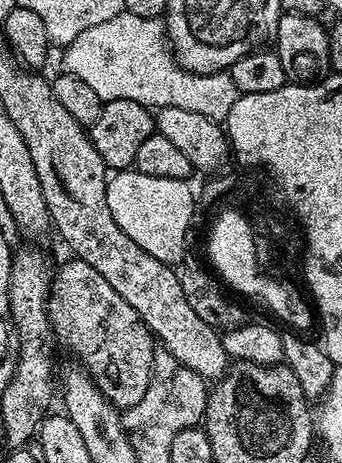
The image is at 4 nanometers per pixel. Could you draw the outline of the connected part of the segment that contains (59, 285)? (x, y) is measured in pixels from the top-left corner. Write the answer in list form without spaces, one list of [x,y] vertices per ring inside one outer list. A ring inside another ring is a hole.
[[[77,257],[69,258],[69,260],[69,263],[64,263],[60,268],[55,268],[54,278],[52,280],[52,289],[48,293],[48,326],[51,334],[53,336],[56,334],[57,341],[60,342],[61,345],[64,346],[65,349],[81,363],[79,366],[83,368],[92,382],[96,384],[96,388],[98,388],[98,390],[100,390],[100,392],[110,400],[113,407],[117,409],[133,407],[138,401],[142,401],[142,397],[146,393],[146,389],[149,384],[152,383],[154,378],[154,363],[152,367],[152,343],[154,344],[153,336],[148,328],[144,326],[143,320],[137,315],[136,311],[110,287],[109,282],[106,281],[105,277],[102,277],[101,273],[98,273],[97,269],[94,269],[94,267],[88,265],[86,261]]]

